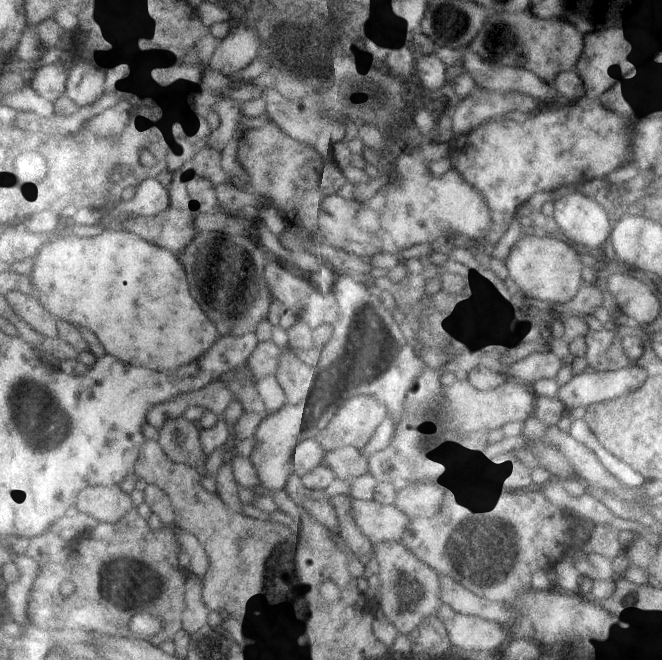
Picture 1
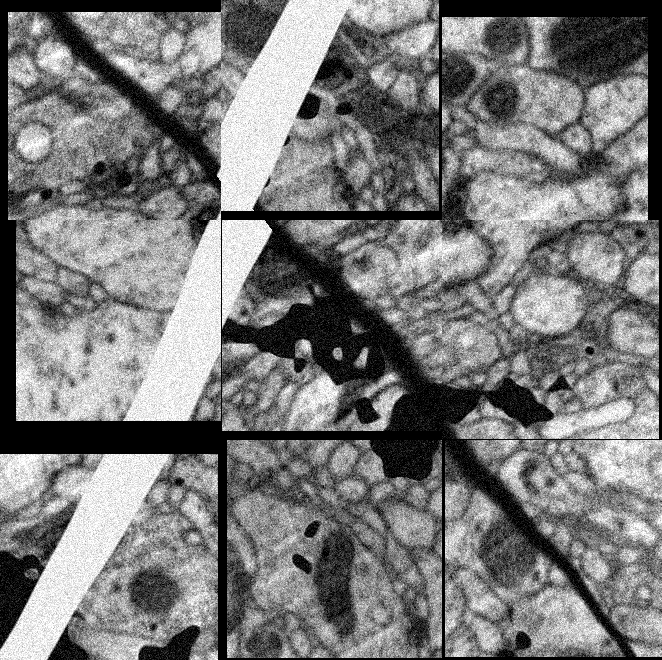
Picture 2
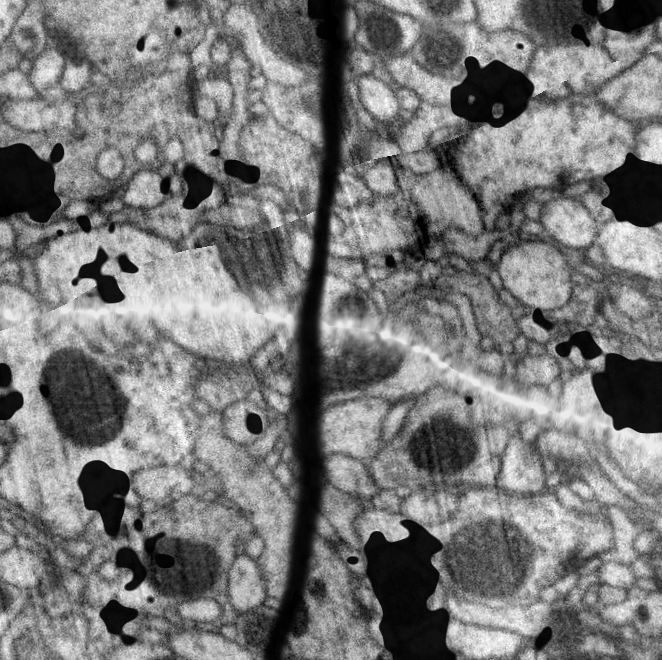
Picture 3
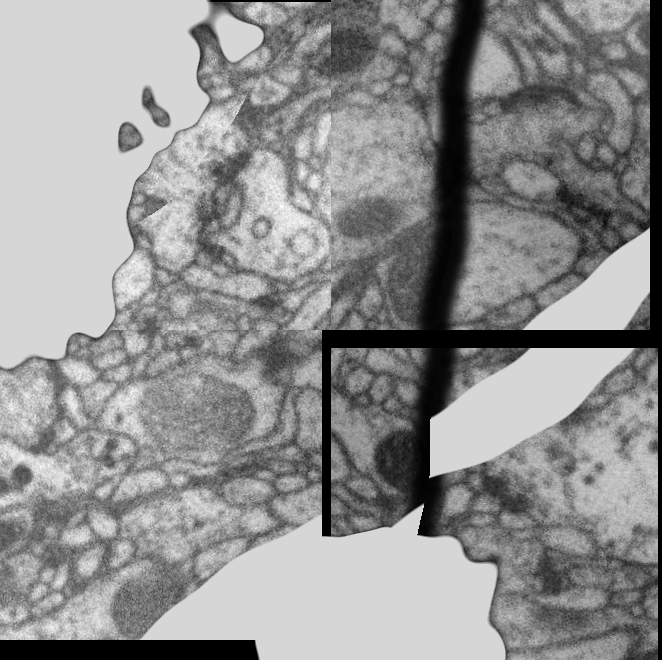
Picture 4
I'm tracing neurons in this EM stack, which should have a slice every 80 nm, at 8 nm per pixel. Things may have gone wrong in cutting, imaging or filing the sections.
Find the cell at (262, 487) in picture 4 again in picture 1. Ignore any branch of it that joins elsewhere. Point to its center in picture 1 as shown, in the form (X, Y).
(422, 500)

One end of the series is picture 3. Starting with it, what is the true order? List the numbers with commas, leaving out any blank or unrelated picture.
3, 1, 2, 4

